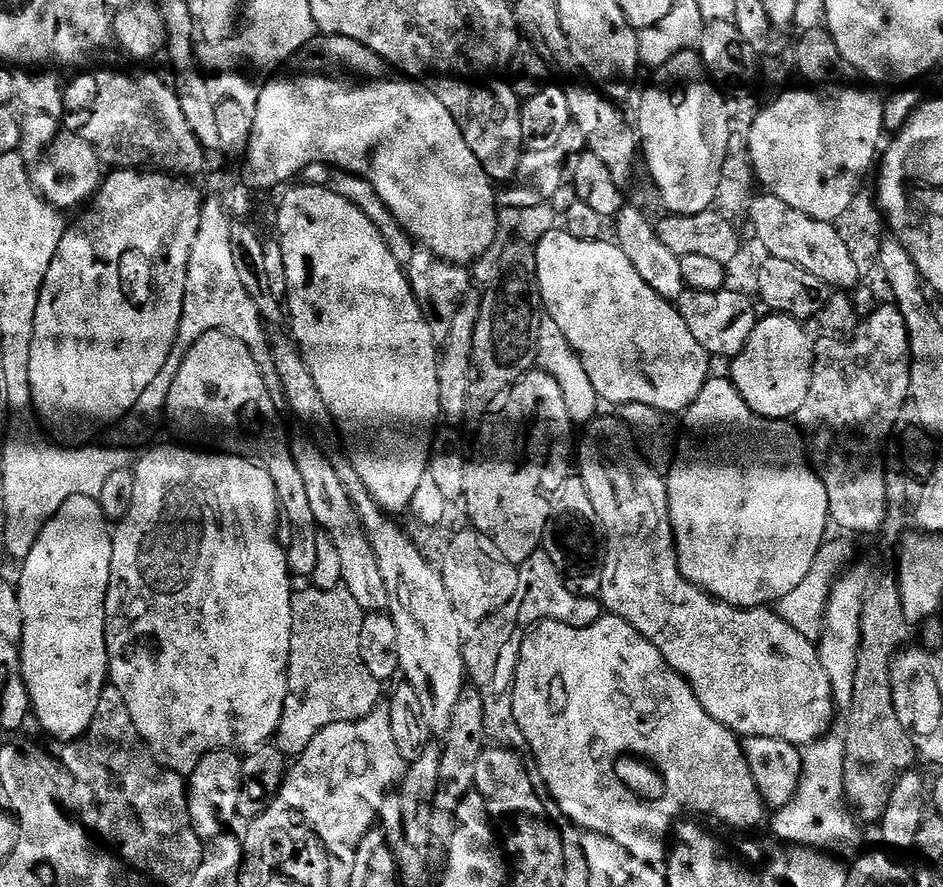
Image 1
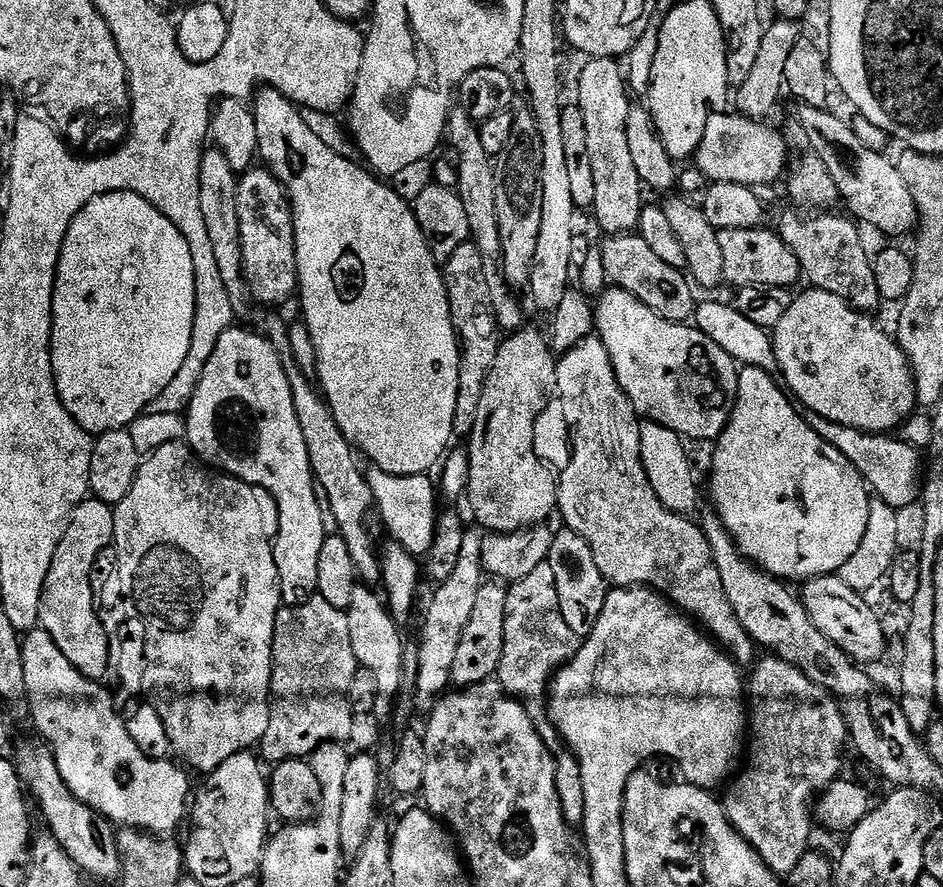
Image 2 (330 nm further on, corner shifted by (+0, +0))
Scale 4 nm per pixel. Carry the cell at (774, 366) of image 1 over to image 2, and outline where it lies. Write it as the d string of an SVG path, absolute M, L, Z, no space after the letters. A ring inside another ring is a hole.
M809 287L807 291L793 299L790 310L771 333L774 364L777 369L780 367L782 380L784 375L787 391L805 409L816 411L831 422L862 432L891 433L891 428L898 427L918 408L916 383L906 354L889 333L888 337L870 317L863 316L863 311L838 298L838 294L830 294L825 288Z

